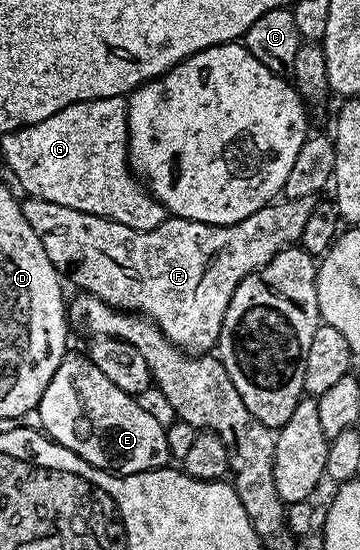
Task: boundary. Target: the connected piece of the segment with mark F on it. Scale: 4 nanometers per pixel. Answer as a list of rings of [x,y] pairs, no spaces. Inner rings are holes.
[[[307,195],[273,201],[234,225],[215,227],[209,223],[166,217],[149,231],[130,229],[130,225],[48,203],[44,199],[25,198],[20,208],[26,221],[30,221],[30,229],[38,233],[46,257],[50,257],[65,280],[73,279],[81,292],[98,297],[107,307],[147,315],[158,325],[161,333],[185,353],[208,353],[220,342],[222,321],[230,297],[234,297],[234,289],[238,289],[246,276],[270,262],[282,249],[299,244],[302,229],[306,229],[306,221],[310,221],[317,206],[317,196]]]

